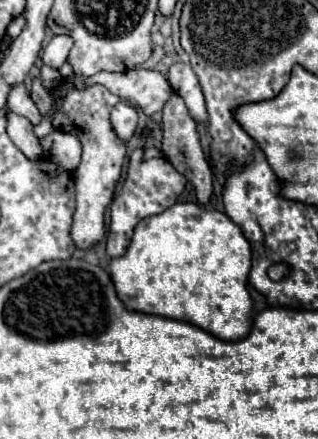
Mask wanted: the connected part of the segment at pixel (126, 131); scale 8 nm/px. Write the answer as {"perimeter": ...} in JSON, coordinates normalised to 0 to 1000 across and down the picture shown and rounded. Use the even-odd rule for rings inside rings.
{"perimeter":[[[374,230],[349,253],[349,280],[362,285],[362,303],[374,303],[387,321],[406,321],[431,289],[431,248]]]}

